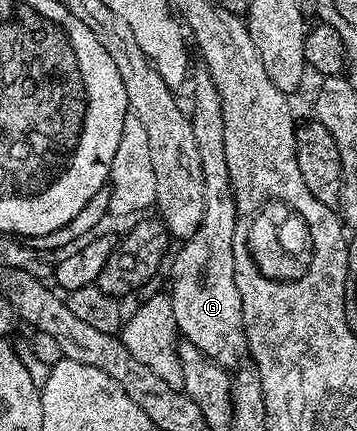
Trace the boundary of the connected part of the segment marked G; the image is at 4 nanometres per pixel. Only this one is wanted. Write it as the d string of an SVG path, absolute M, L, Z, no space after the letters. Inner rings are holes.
M203 68L193 69L190 74L190 87L192 86L192 110L190 106L190 117L192 119L192 127L194 128L194 144L198 144L198 160L202 160L202 172L204 173L204 211L202 212L202 224L198 228L198 232L194 232L194 236L183 239L180 251L171 259L172 262L172 290L170 289L170 297L174 304L174 318L176 320L177 331L187 341L193 342L194 345L202 352L206 352L206 356L210 356L225 368L236 368L241 365L240 362L249 357L248 341L246 340L246 330L244 329L244 321L242 320L242 296L238 296L238 288L234 284L234 248L232 247L232 237L238 232L238 215L236 213L236 201L232 195L232 185L230 184L230 172L226 168L226 132L222 124L222 96L218 96L218 88L214 84L214 80L209 76L207 70Z

